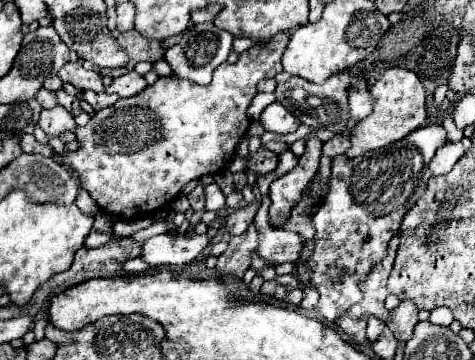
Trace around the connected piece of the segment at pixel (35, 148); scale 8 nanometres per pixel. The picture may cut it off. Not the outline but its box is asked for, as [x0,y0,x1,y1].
[21,135,55,157]

